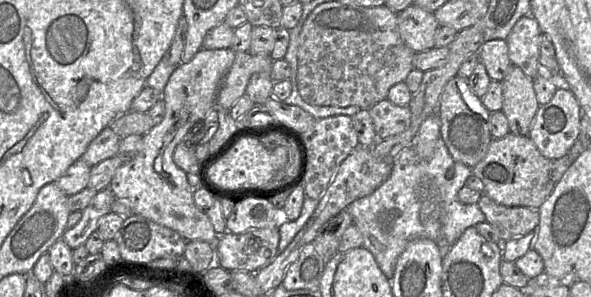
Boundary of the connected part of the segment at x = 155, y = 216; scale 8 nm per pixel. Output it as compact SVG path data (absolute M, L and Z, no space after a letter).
M202 48L199 50L194 57L187 63L181 63L179 64L176 69L173 71L171 74L163 92L162 92L162 100L164 101L165 104L165 113L162 121L158 124L156 124L148 133L143 135L143 141L142 141L142 150L139 151L136 156L131 159L128 162L124 162L115 172L111 183L109 185L109 189L113 192L114 196L116 199L120 200L127 200L131 204L133 210L134 210L134 215L141 215L155 223L158 223L162 226L165 226L167 228L170 228L177 233L179 233L186 241L204 241L208 242L210 244L215 244L218 235L214 231L214 228L212 226L212 223L208 216L203 213L201 210L198 209L198 207L194 203L193 199L193 189L199 189L198 188L192 188L188 181L187 181L187 173L181 170L174 162L173 160L173 154L175 151L175 148L177 147L178 144L180 144L183 141L183 137L185 134L188 132L188 130L200 119L204 118L207 112L209 112L211 109L216 108L216 97L218 90L220 88L220 85L229 71L230 67L232 66L233 62L235 59L235 51L232 50L231 48L228 49L215 49L215 50L208 50Z

